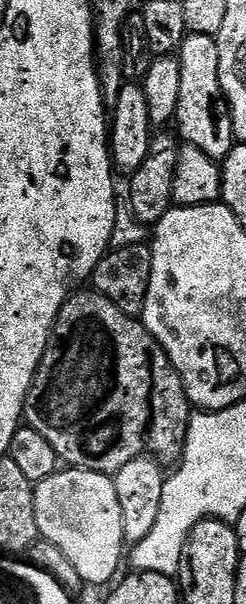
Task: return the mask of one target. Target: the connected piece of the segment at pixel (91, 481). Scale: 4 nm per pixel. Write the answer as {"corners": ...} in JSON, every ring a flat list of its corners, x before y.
{"corners":[[61,468,54,476,35,483,35,487,40,538,54,544,70,560,84,584,107,587,121,573,120,561,126,558,115,481,98,472]]}

